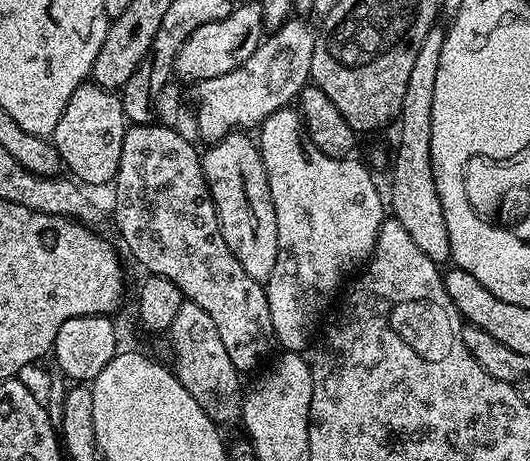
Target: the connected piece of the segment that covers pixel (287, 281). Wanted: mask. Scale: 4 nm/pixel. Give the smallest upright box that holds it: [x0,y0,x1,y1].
[258,106,386,352]

